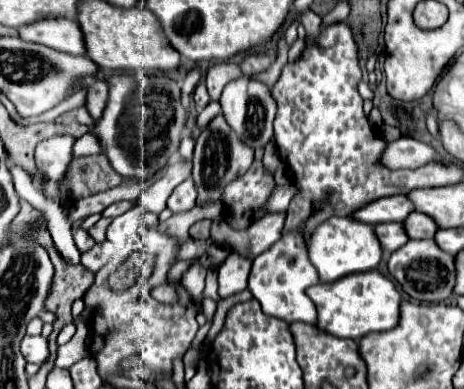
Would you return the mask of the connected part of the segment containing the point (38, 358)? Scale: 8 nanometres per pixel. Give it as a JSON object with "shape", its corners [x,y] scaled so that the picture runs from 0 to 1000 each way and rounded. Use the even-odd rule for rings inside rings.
{"shape":[[[52,861],[43,882],[43,902],[60,933],[91,938],[103,923],[103,877],[91,861]]]}

